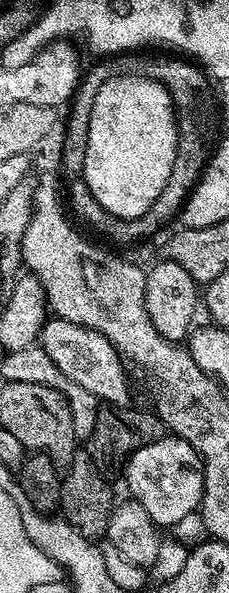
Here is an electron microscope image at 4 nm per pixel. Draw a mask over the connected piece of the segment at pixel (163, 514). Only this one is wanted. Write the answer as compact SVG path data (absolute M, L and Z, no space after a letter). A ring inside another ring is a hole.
M167 434L162 440L141 446L126 461L126 468L128 493L149 510L149 518L157 526L178 526L203 503L203 459L193 445L179 436Z

